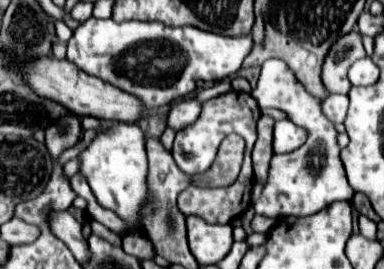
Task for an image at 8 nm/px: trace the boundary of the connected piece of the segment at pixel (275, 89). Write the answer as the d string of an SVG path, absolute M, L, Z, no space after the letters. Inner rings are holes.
M267 59L261 65L259 81L257 87L251 91L251 95L259 103L259 107L277 107L285 111L295 125L307 129L309 133L307 141L299 149L285 155L275 155L275 159L271 161L263 195L253 203L255 213L273 219L283 215L303 217L303 215L313 215L335 201L351 201L355 191L351 189L345 177L345 169L339 159L337 129L321 109L323 101L311 95L305 89L305 85L297 81L293 71L281 59Z

